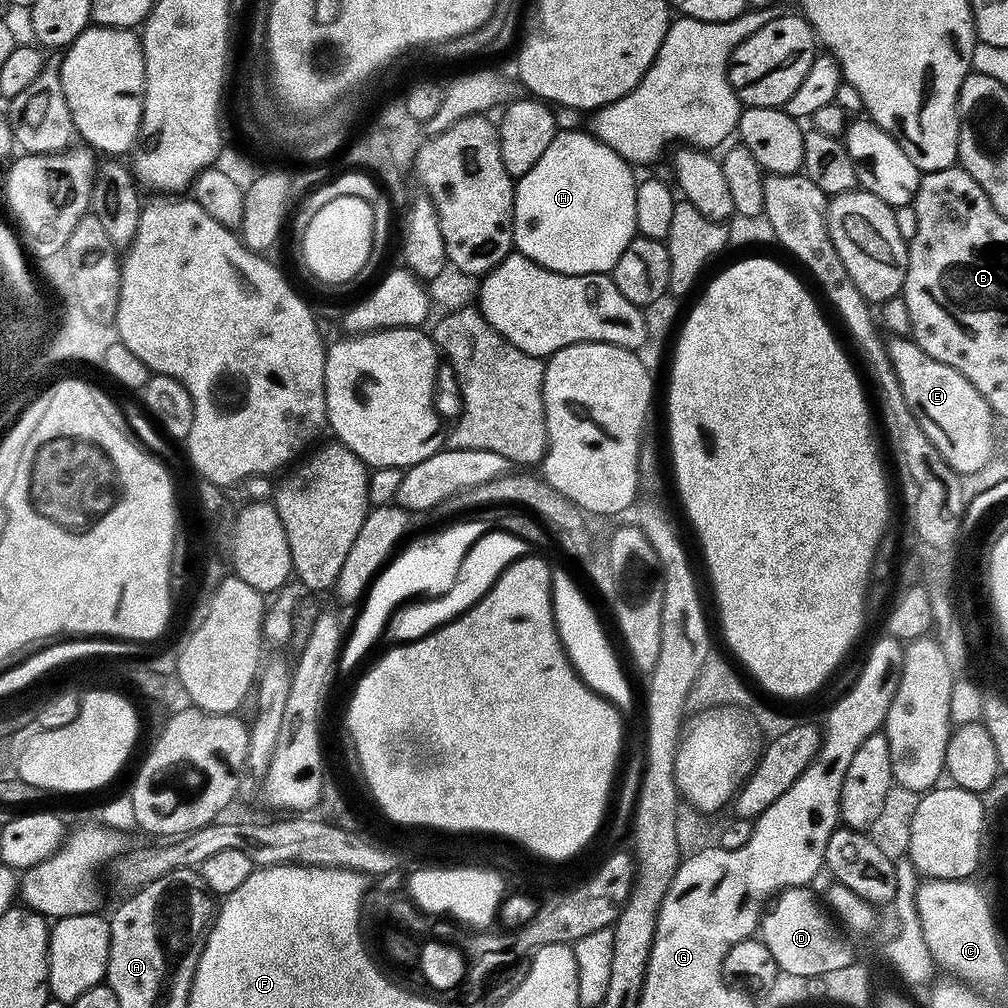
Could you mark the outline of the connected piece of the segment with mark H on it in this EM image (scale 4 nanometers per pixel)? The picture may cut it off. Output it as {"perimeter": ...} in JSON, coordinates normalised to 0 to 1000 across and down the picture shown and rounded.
{"perimeter":[[[553,130],[552,136],[542,145],[538,157],[526,165],[522,174],[511,180],[510,220],[508,237],[511,249],[517,250],[532,262],[558,272],[606,271],[607,265],[617,256],[617,248],[633,232],[629,196],[632,176],[627,176],[628,164],[619,159],[605,145],[579,131]]]}

